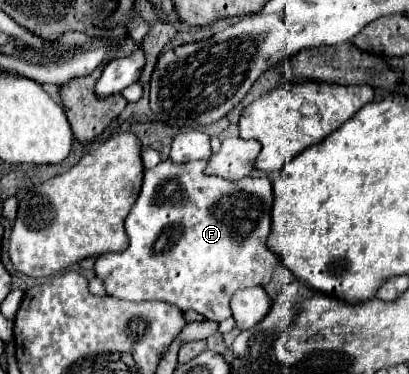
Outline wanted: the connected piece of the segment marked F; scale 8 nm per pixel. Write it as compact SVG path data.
M167 159L145 171L139 199L125 221L129 247L123 253L103 253L95 259L95 275L103 281L107 295L127 301L165 301L177 305L181 311L193 309L205 315L205 319L221 323L231 315L229 299L237 289L267 285L271 281L281 261L267 247L273 207L271 181L265 177L227 181L205 175L207 163L208 159L191 163L171 163Z

